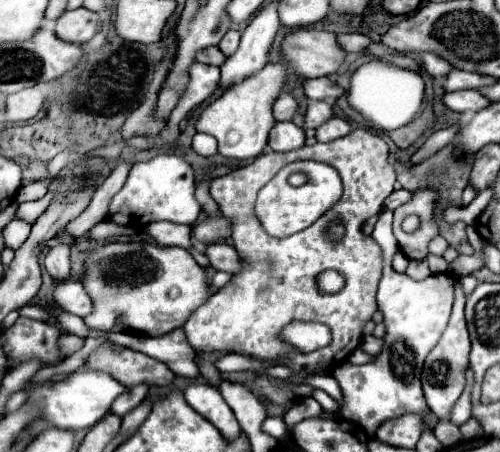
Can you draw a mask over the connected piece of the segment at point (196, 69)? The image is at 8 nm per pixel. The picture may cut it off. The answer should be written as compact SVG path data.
M194 63L190 67L190 83L186 87L186 91L182 93L176 109L172 111L172 117L168 119L168 124L164 130L162 140L165 143L175 141L179 136L179 123L184 119L184 115L200 105L204 99L208 99L214 89L216 89L216 81L220 81L220 69L212 67L212 65L204 65L204 63Z

